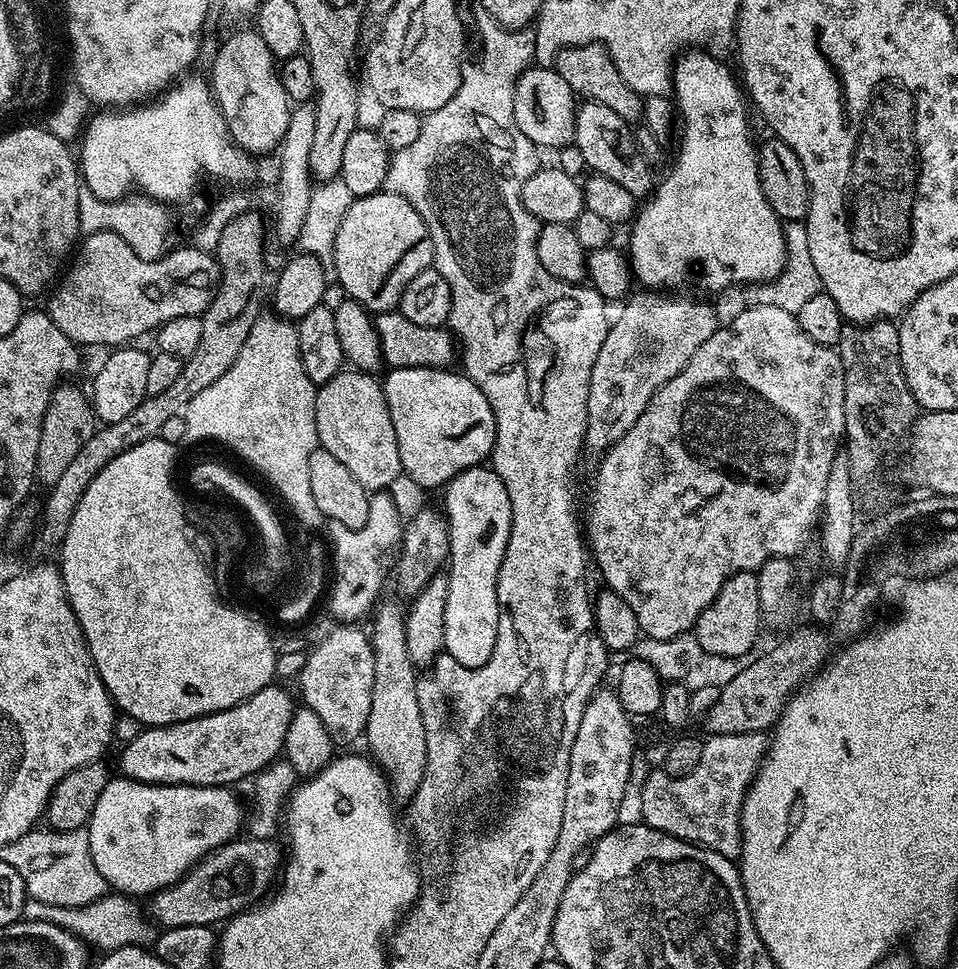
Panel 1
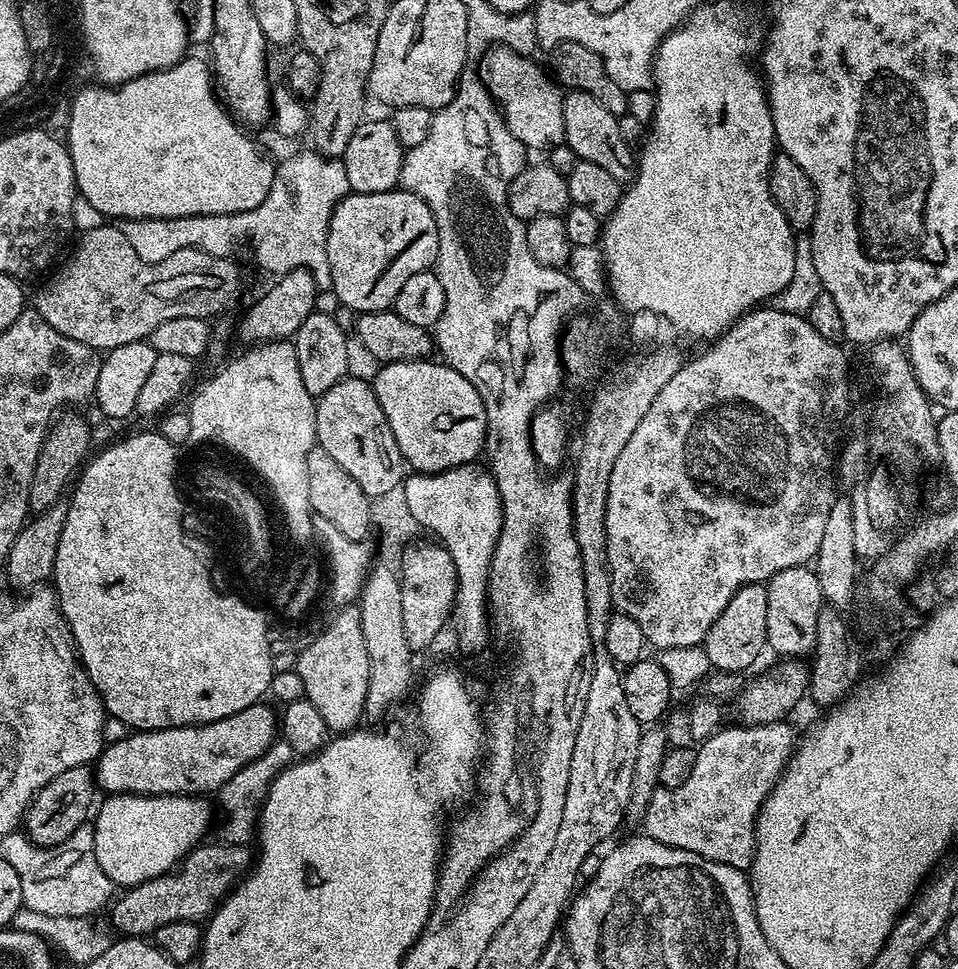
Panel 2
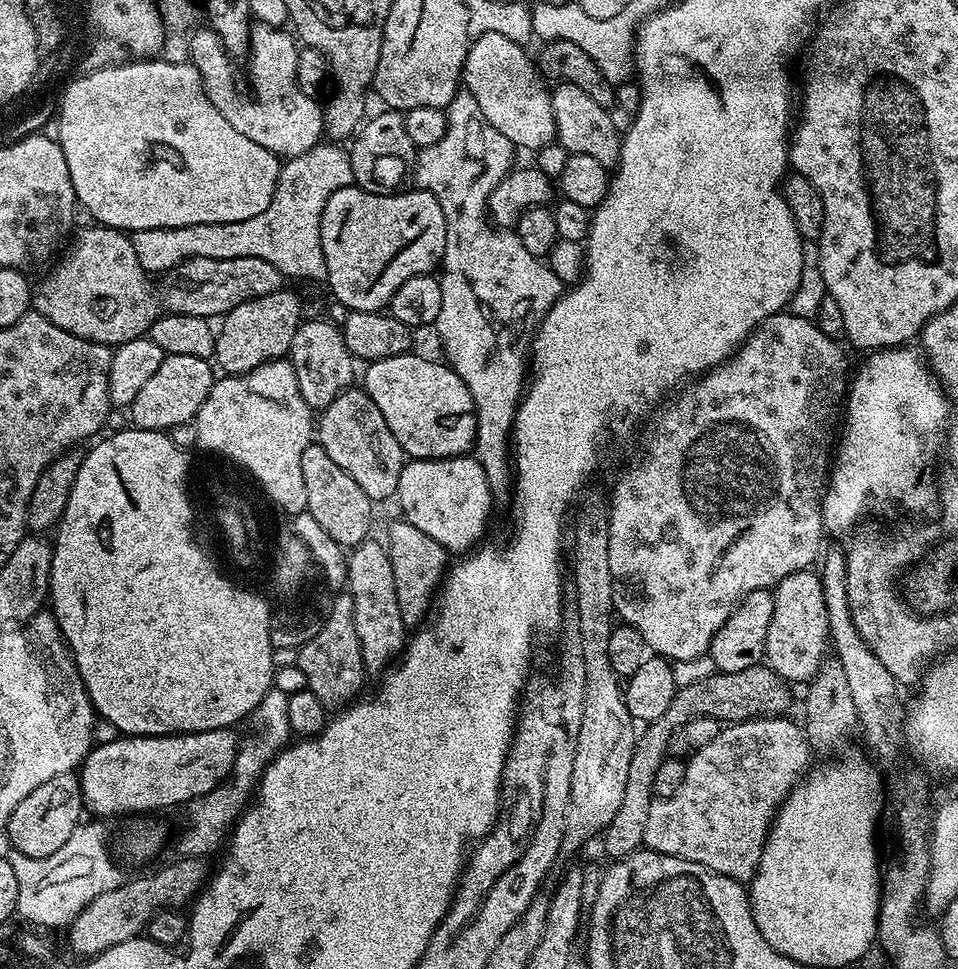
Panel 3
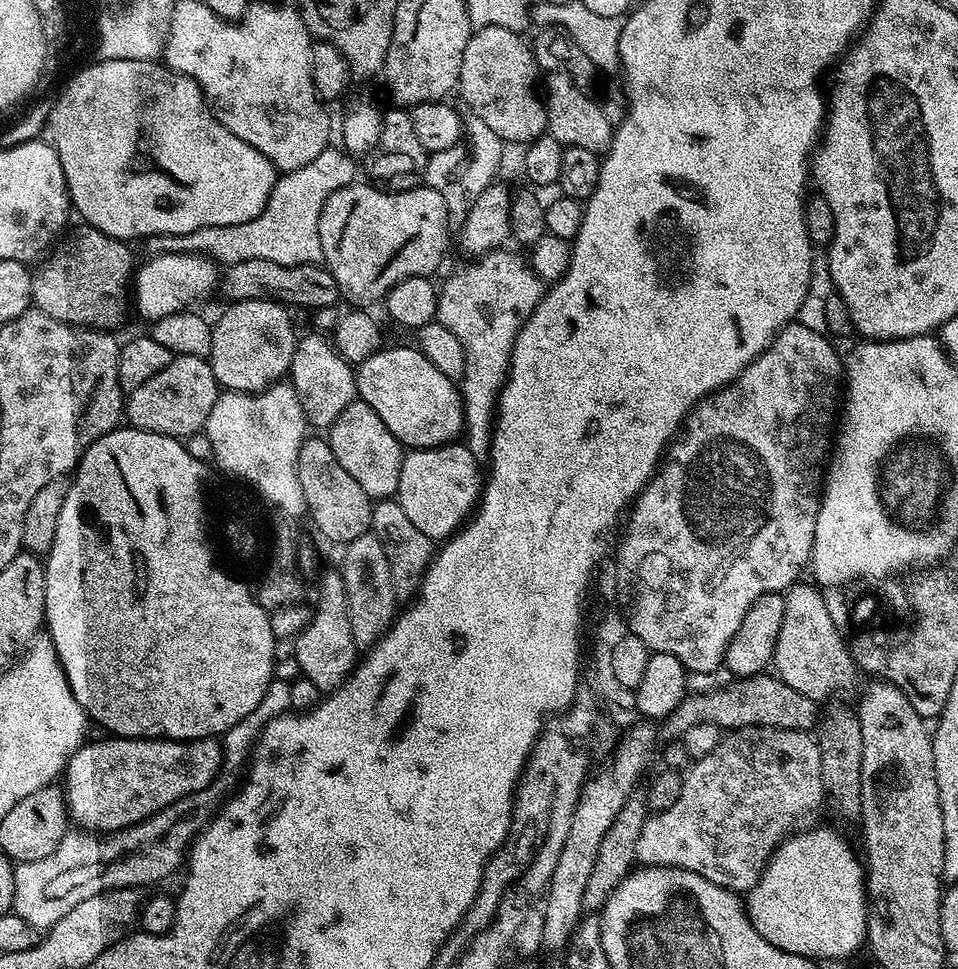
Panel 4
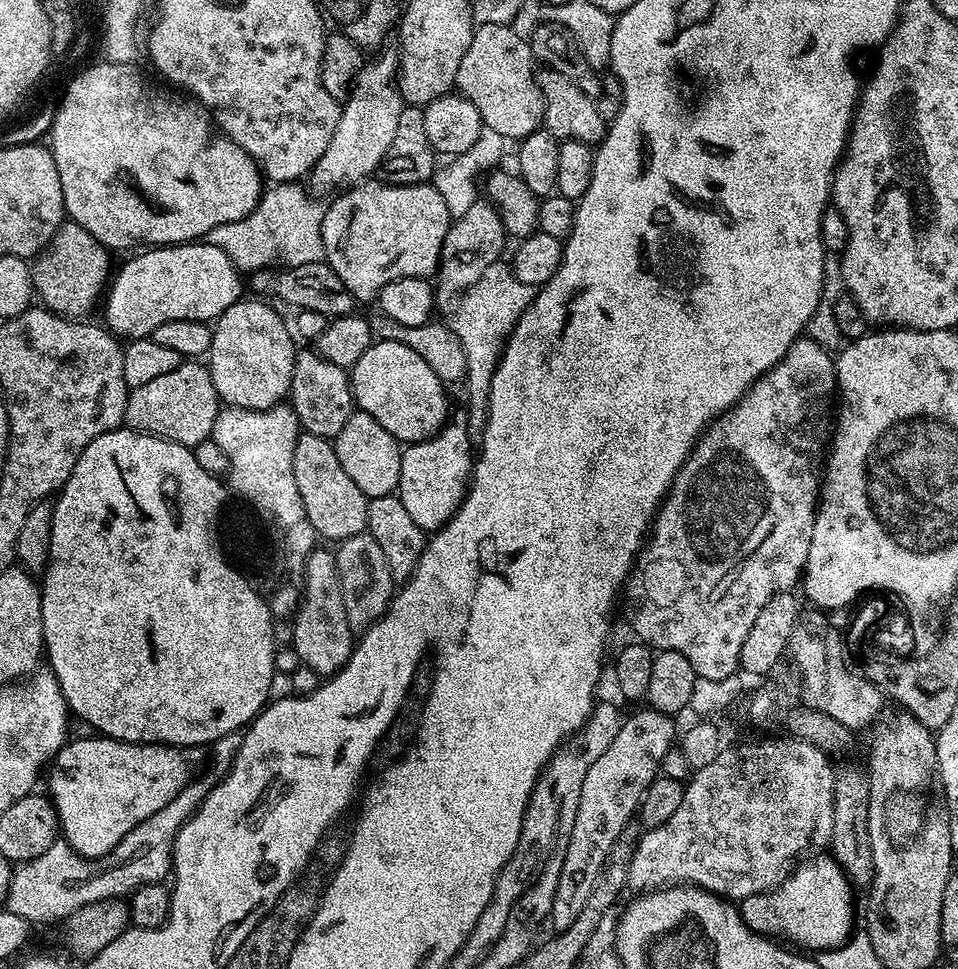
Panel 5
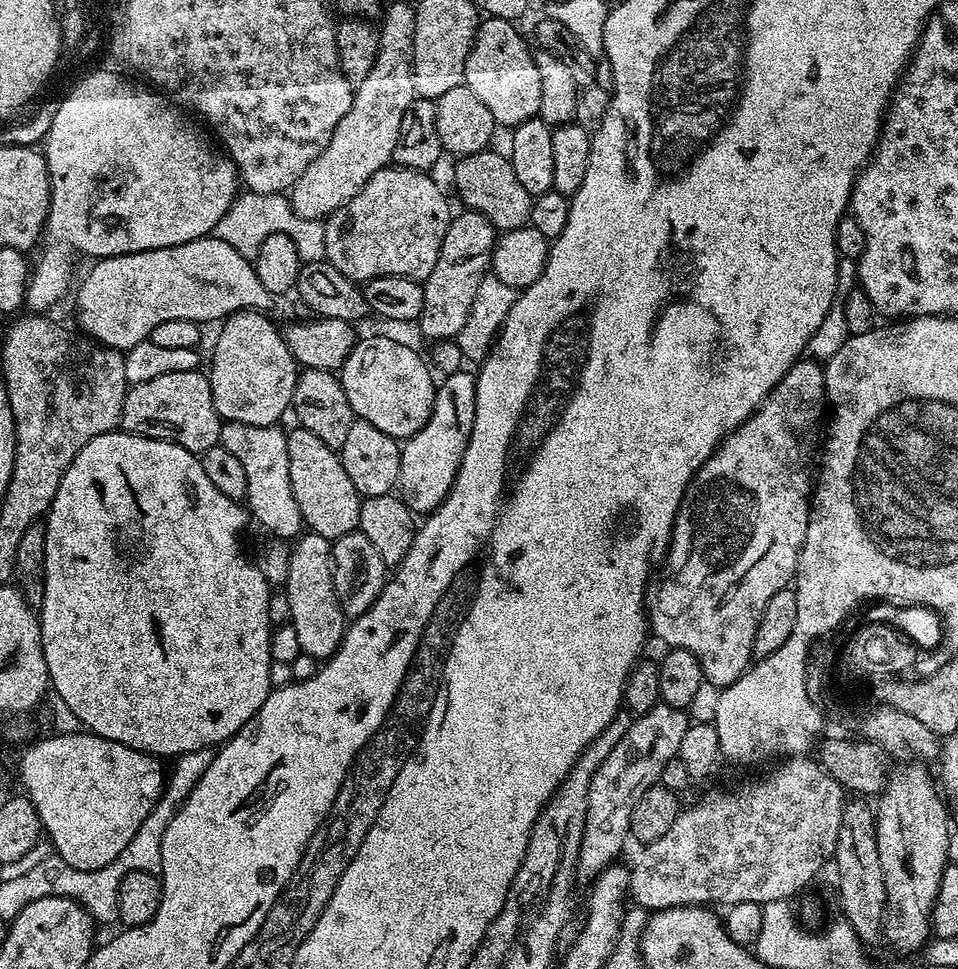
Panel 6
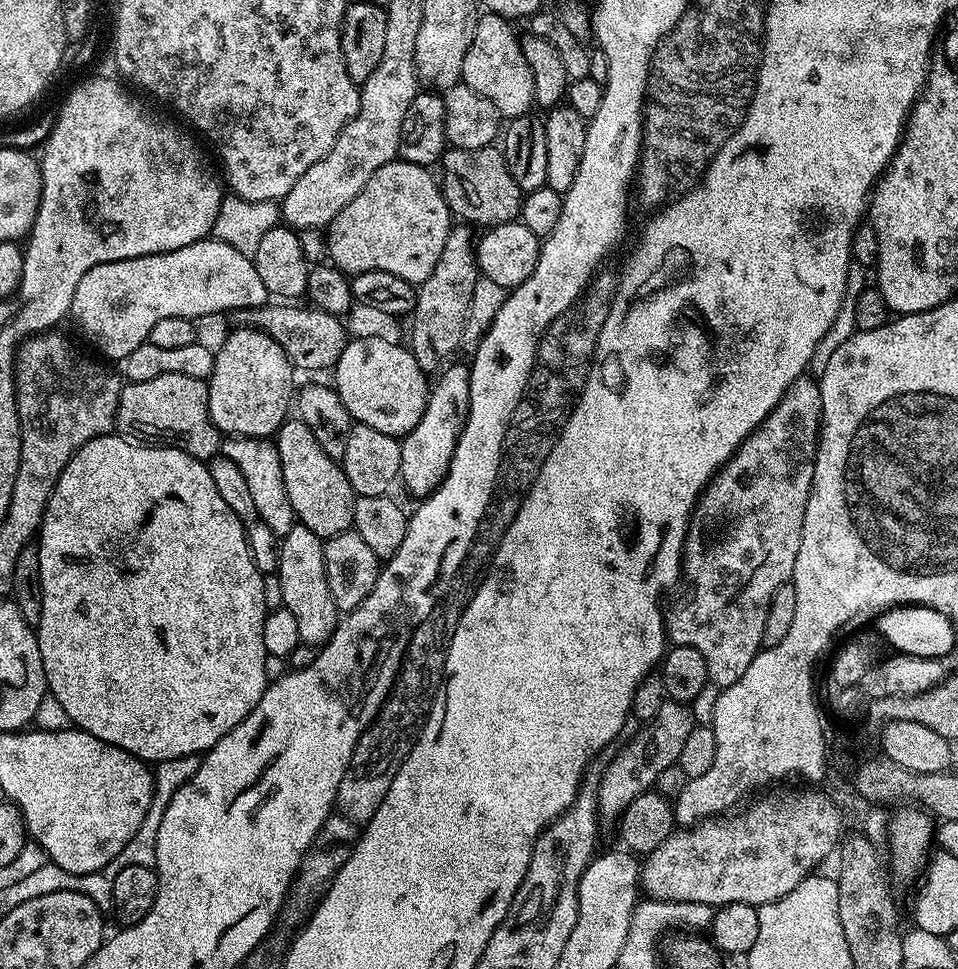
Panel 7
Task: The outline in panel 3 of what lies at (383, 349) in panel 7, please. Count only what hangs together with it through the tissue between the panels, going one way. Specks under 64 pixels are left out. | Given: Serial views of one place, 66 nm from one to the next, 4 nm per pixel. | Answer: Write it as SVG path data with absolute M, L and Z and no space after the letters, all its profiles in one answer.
M417 354L373 360L364 372L362 387L382 410L390 434L398 438L405 457L441 460L465 455L476 442L476 407L466 382L447 363L427 360Z

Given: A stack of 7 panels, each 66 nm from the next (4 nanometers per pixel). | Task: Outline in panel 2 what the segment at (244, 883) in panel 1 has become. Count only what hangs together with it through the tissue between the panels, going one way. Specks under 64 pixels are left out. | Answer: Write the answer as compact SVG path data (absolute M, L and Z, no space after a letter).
M204 842L193 848L171 872L121 891L120 901L118 896L111 905L111 927L116 927L121 937L140 938L145 934L155 933L157 928L170 922L207 921L220 901L240 883L254 860L253 853L248 853L249 849L245 845L208 843Z

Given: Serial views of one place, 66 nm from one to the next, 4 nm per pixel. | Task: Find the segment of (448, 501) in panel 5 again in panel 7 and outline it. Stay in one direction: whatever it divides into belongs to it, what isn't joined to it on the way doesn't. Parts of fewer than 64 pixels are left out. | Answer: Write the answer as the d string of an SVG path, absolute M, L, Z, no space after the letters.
M448 368L435 377L426 402L426 410L422 418L418 418L418 426L410 430L400 440L402 462L399 479L404 480L404 488L415 498L429 496L446 478L450 462L454 458L456 443L464 423L468 417L470 406L470 374L468 368Z

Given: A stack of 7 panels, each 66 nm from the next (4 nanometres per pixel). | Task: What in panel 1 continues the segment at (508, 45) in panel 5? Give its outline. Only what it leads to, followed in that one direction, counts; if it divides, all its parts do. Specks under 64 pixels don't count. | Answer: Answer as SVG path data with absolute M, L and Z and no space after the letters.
M530 66L520 76L516 77L516 89L514 90L514 122L530 142L536 144L537 149L552 148L559 150L565 148L574 141L574 126L576 125L576 109L578 97L572 92L570 82L558 74L552 66Z

